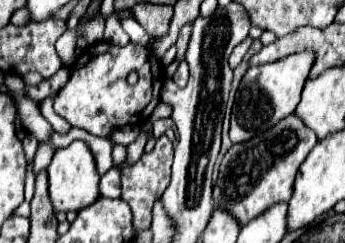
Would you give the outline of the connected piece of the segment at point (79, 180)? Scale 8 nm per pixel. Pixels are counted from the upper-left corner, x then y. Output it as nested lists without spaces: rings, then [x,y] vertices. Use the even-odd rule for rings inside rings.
[[[73,141],[69,147],[59,149],[53,155],[53,161],[47,167],[47,171],[49,171],[49,197],[55,211],[63,211],[63,213],[79,211],[93,205],[101,197],[99,193],[101,175],[97,173],[95,157],[85,141]]]

